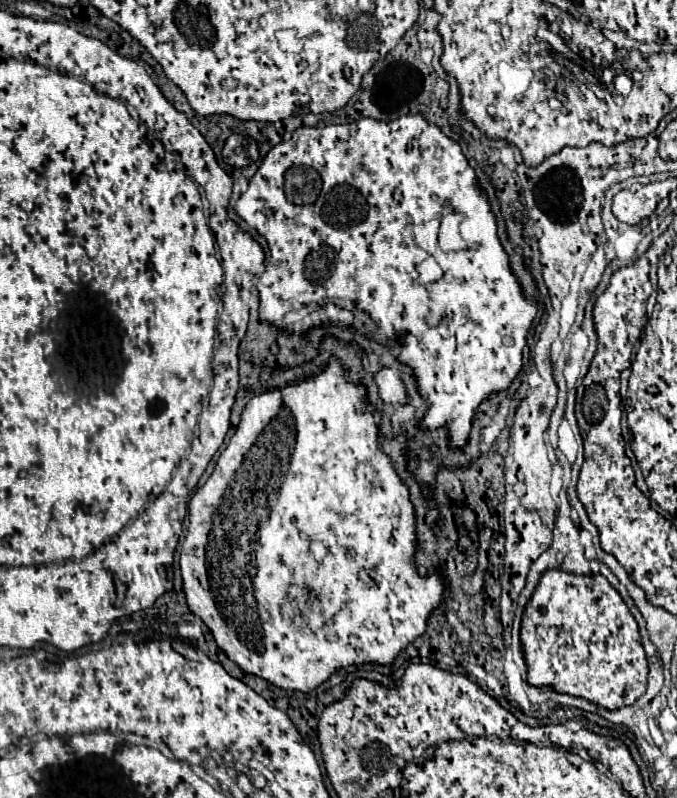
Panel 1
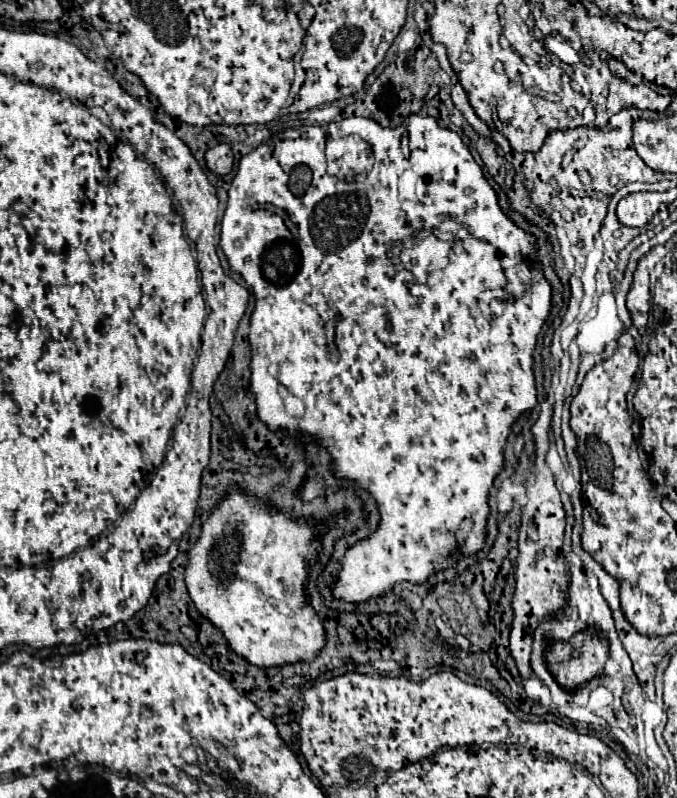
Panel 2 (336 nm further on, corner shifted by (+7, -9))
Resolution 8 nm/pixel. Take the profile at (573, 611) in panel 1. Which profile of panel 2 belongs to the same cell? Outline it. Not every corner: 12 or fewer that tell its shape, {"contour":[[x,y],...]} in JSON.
{"contour":[[591,628],[549,642],[553,676],[567,690],[603,674],[607,642]]}

